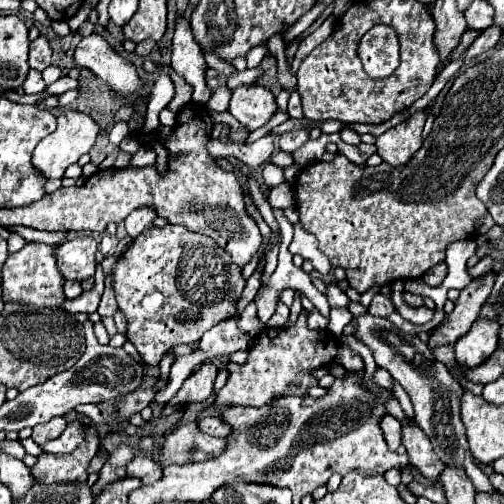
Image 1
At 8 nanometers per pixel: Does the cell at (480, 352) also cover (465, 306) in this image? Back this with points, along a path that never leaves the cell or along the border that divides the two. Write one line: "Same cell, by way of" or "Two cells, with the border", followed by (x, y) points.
Two cells, with the border (453, 345), (464, 334), (468, 333), (468, 330), (470, 330), (472, 324), (477, 319)

